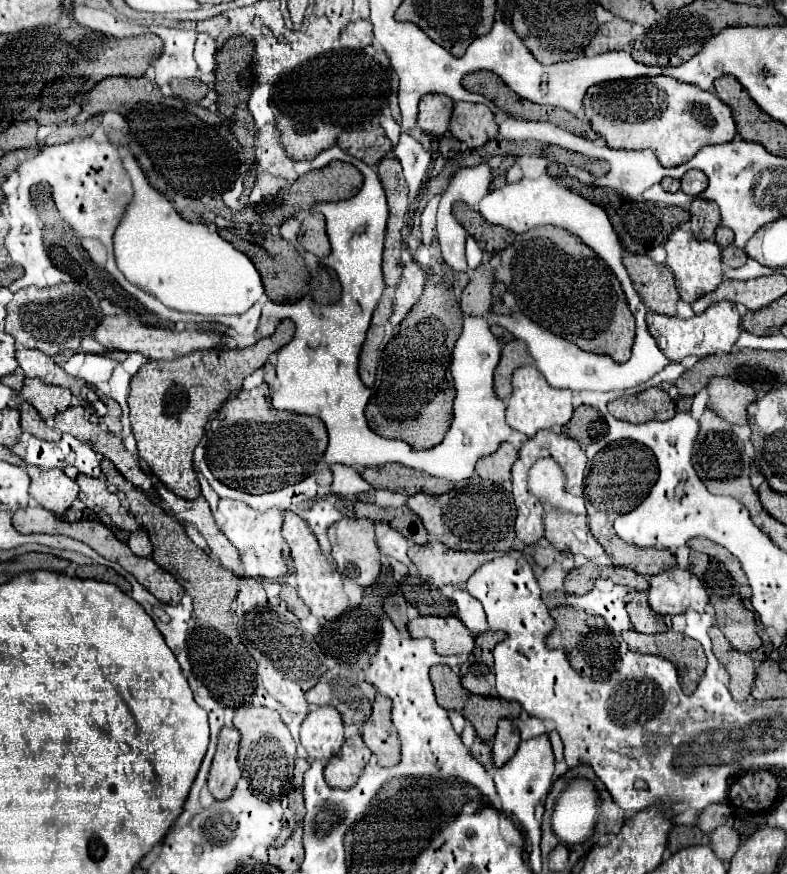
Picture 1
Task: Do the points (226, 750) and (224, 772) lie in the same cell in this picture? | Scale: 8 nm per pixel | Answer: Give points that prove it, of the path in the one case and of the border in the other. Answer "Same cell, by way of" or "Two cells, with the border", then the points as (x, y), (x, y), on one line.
Same cell, by way of (222, 761)

